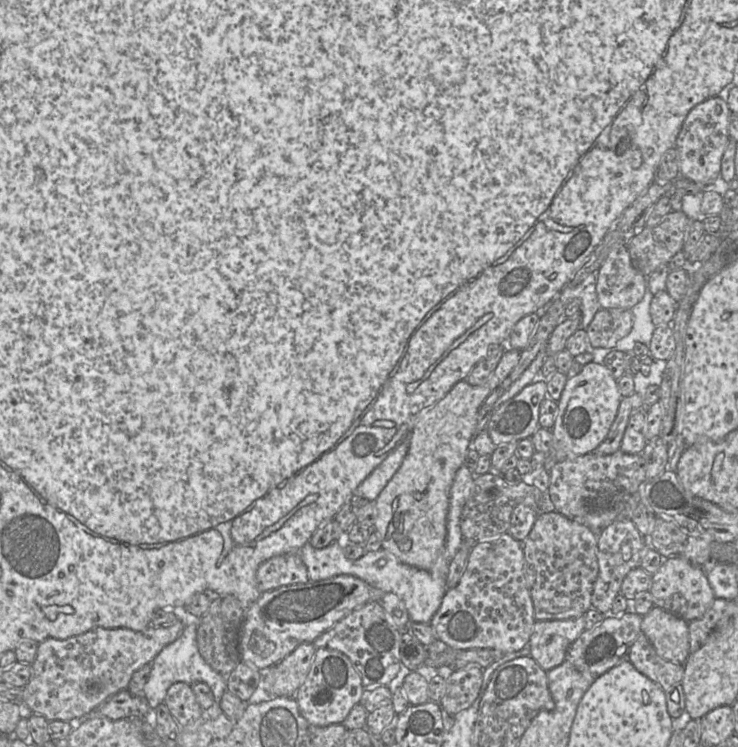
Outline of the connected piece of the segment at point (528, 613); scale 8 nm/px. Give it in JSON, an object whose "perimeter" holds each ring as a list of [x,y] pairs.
{"perimeter":[[[504,533],[493,540],[473,545],[466,570],[459,583],[446,591],[439,609],[429,624],[435,631],[437,640],[453,650],[495,649],[507,654],[528,646],[535,622],[533,601],[525,576],[523,541]]]}

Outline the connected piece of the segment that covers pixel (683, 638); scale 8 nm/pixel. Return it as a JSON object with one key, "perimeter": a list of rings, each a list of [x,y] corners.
{"perimeter":[[[654,606],[643,618],[641,631],[663,659],[684,665],[690,655],[688,622]]]}

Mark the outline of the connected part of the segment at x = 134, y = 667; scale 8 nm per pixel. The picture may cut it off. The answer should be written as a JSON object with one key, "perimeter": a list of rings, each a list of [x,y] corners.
{"perimeter":[[[177,620],[163,626],[150,625],[144,631],[99,627],[65,640],[45,639],[38,645],[36,658],[31,664],[30,680],[23,687],[21,704],[49,722],[77,723],[108,698],[127,689],[133,673],[152,663],[165,646],[182,634],[184,628],[185,625]]]}

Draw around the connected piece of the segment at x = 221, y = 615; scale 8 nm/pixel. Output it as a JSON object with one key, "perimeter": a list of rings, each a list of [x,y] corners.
{"perimeter":[[[232,595],[215,596],[208,611],[198,621],[199,652],[207,664],[224,677],[227,677],[241,662],[239,636],[245,610],[240,601]]]}

